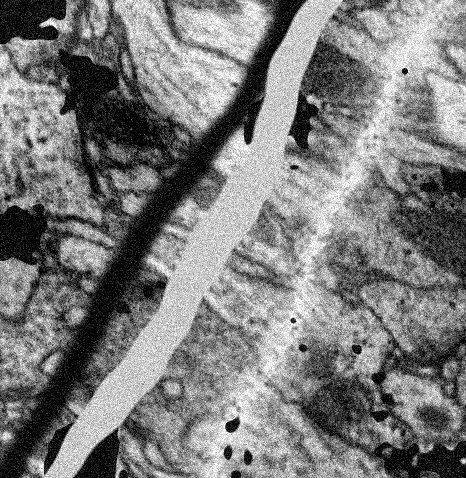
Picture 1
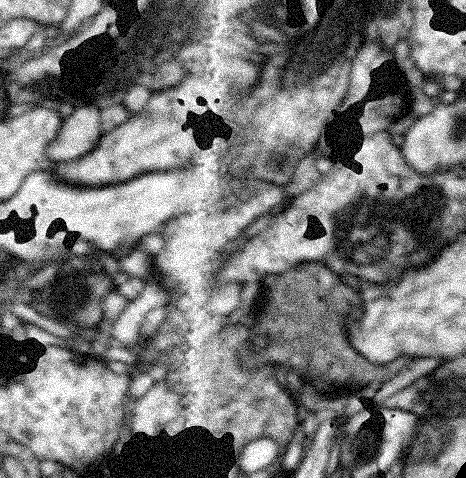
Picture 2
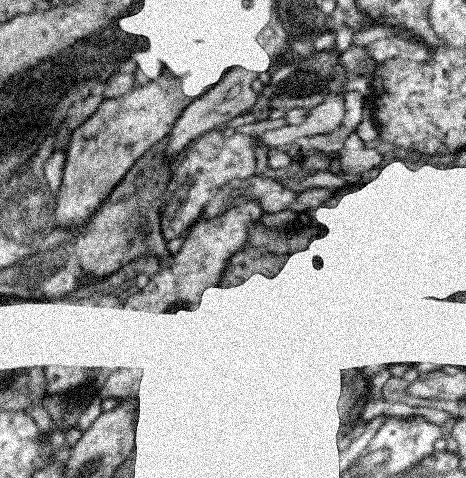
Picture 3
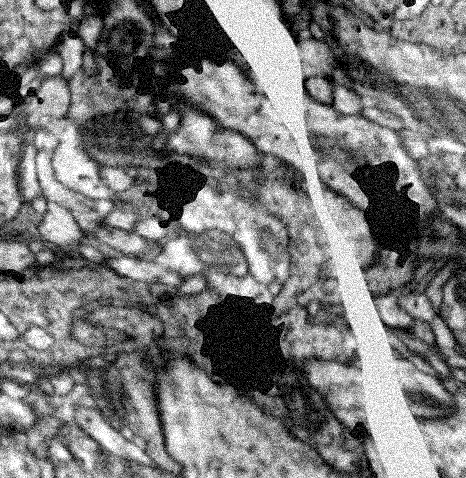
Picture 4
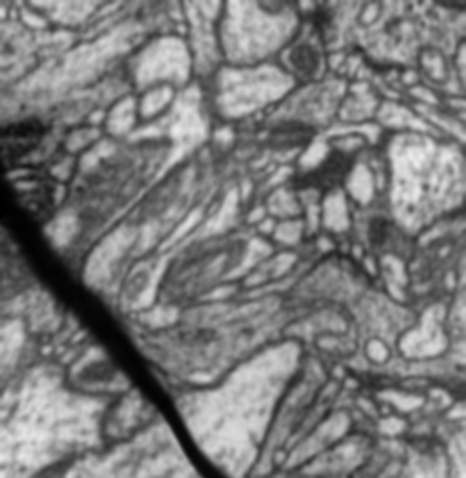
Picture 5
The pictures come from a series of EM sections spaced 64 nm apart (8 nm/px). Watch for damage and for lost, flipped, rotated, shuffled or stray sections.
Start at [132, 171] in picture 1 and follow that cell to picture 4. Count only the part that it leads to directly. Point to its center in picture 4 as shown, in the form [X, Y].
[116, 179]

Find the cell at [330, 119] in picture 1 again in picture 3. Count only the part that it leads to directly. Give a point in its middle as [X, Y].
[78, 115]

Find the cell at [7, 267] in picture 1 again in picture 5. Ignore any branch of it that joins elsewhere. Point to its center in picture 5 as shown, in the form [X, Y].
[426, 339]

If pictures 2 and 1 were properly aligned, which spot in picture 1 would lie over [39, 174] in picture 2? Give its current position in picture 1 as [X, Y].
[235, 71]

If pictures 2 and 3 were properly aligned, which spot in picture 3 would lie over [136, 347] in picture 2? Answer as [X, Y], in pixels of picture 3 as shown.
[340, 139]

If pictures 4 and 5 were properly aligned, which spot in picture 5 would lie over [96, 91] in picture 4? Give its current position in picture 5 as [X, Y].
[321, 102]

